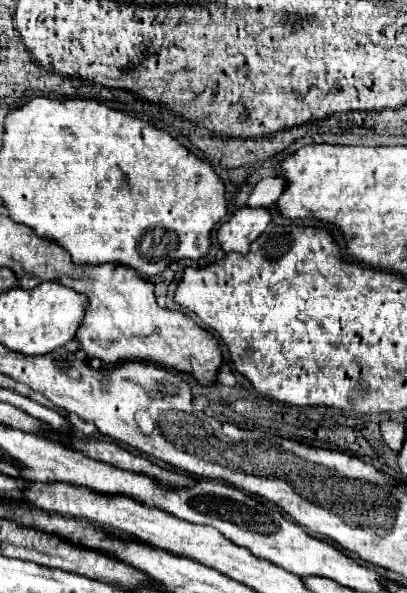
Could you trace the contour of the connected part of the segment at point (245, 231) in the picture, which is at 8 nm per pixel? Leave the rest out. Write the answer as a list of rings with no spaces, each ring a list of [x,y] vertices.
[[[240,208],[234,212],[234,216],[224,222],[220,228],[218,228],[218,242],[222,246],[222,250],[226,254],[230,252],[238,252],[238,254],[248,254],[248,248],[250,248],[250,242],[254,242],[262,232],[264,228],[270,224],[270,212],[264,210],[264,208]]]

